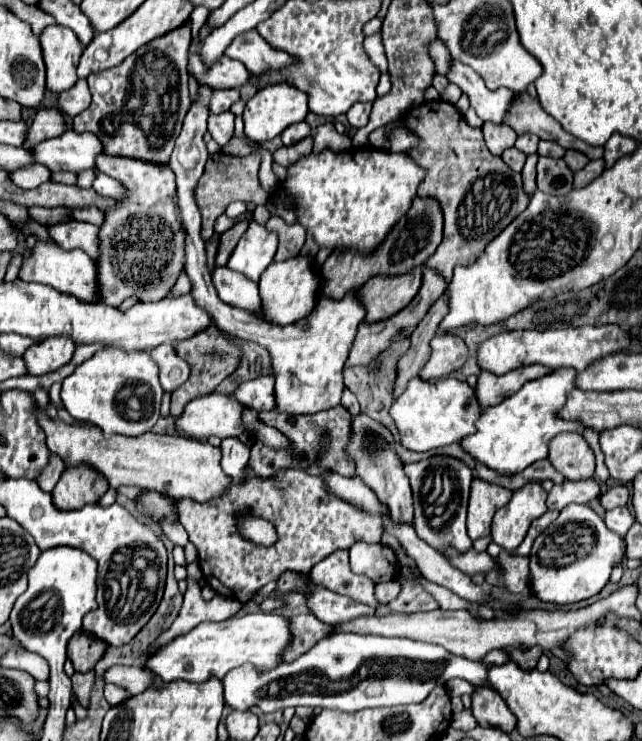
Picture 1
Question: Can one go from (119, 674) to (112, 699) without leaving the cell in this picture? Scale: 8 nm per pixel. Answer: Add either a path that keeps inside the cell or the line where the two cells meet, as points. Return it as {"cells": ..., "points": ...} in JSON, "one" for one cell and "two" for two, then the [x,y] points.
{"cells":"two","points":[[104,682],[114,683],[119,687],[123,687],[123,689],[127,690],[127,693],[130,693],[130,695]]}

